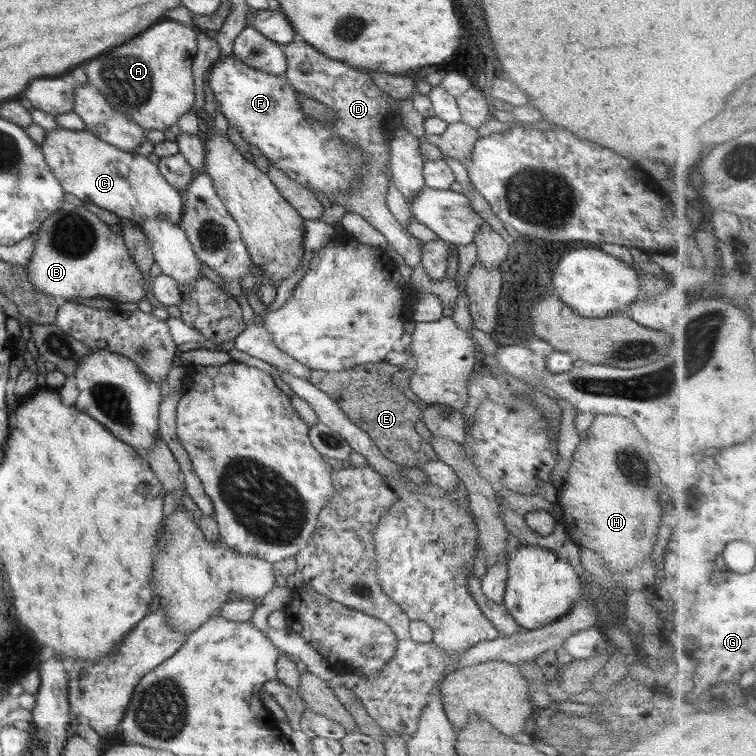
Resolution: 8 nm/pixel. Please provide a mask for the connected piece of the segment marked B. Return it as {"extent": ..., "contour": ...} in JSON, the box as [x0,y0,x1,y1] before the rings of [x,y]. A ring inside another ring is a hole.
{"extent":[26,202,146,303],"contour":[[[63,202],[54,214],[44,220],[36,232],[37,243],[34,247],[34,256],[30,259],[31,263],[26,266],[30,282],[36,290],[43,292],[44,295],[53,296],[60,302],[95,296],[122,303],[137,303],[139,300],[146,299],[142,273],[132,261],[132,254],[126,249],[122,235],[119,232],[113,232],[110,227],[98,216],[85,209],[84,205],[76,207]]]}

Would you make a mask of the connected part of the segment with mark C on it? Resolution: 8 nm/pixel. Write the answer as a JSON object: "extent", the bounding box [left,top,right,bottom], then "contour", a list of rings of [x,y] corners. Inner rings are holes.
{"extent":[40,127,184,224],"contour":[[[56,127],[46,132],[42,144],[40,144],[44,158],[50,170],[62,184],[62,188],[68,194],[74,194],[83,203],[89,202],[114,212],[116,216],[128,218],[142,224],[145,220],[167,220],[176,224],[181,219],[184,210],[184,197],[180,190],[176,190],[160,174],[159,168],[148,157],[124,152],[111,144],[100,140],[95,134],[85,130],[70,130],[64,127]]]}

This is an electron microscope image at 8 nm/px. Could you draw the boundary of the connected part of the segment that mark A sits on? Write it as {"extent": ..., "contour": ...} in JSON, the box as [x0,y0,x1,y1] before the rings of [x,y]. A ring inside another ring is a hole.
{"extent":[82,18,197,133],"contour":[[[165,18],[159,23],[142,32],[140,36],[128,40],[114,50],[102,52],[96,60],[84,62],[82,68],[87,74],[88,82],[92,83],[111,102],[116,112],[134,120],[146,133],[150,130],[161,130],[174,126],[194,106],[194,79],[191,69],[197,54],[196,29],[186,24]]]}

